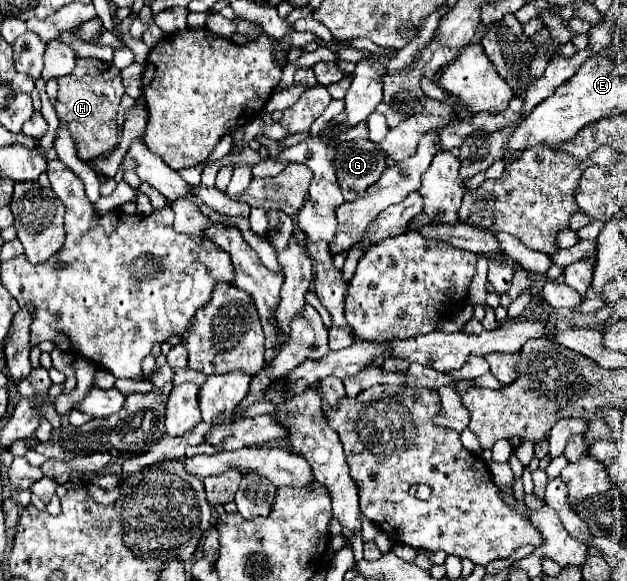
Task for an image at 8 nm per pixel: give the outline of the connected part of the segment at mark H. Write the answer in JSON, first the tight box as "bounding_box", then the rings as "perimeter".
{"bounding_box":[53,58,125,160],"perimeter":[[[77,58],[73,72],[57,80],[59,80],[59,94],[53,108],[59,116],[59,130],[67,128],[73,136],[77,156],[81,160],[91,160],[111,152],[119,142],[115,116],[121,96],[125,92],[119,68],[97,58]]]}

